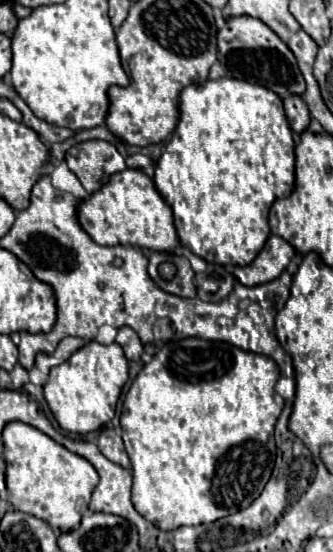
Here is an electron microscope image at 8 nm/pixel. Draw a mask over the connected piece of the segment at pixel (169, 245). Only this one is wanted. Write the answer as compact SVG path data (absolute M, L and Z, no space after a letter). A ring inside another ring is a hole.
M126 168L112 174L100 190L78 202L76 218L84 232L100 246L132 244L156 252L174 252L180 244L172 222L172 210L156 192L152 178L148 178L142 170Z

